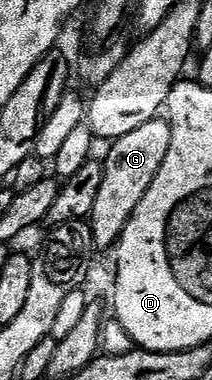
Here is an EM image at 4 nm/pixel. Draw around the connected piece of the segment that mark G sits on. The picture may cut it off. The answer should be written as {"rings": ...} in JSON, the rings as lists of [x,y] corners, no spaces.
{"rings":[[[165,118],[143,122],[143,126],[131,130],[131,134],[123,134],[112,141],[108,148],[109,153],[103,156],[103,183],[95,198],[95,210],[87,221],[91,226],[93,247],[97,250],[112,249],[116,245],[139,202],[143,202],[143,194],[151,190],[155,174],[159,174],[159,166],[163,166],[163,158],[167,158],[167,150],[171,150],[171,126]]]}

